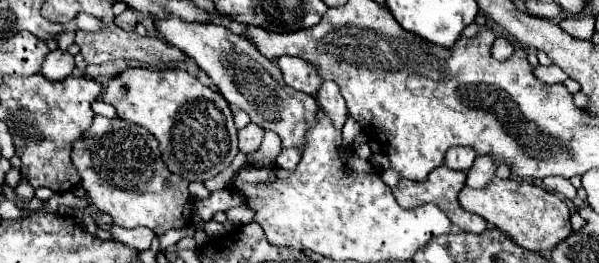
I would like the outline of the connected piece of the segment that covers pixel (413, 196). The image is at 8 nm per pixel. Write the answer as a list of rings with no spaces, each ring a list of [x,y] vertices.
[[[440,165],[440,167],[436,167],[436,169],[426,177],[426,181],[422,181],[422,183],[418,183],[418,181],[408,181],[408,179],[400,179],[398,187],[394,189],[394,197],[396,197],[396,201],[400,203],[402,209],[414,209],[414,207],[424,205],[424,203],[434,203],[434,205],[438,205],[438,207],[450,217],[450,221],[452,221],[456,227],[460,227],[462,231],[480,235],[480,233],[486,231],[488,223],[486,223],[482,217],[464,211],[464,209],[460,207],[460,203],[458,203],[458,191],[464,187],[464,181],[466,181],[466,173],[464,173],[464,171],[454,171],[454,169],[448,169],[446,165]]]

